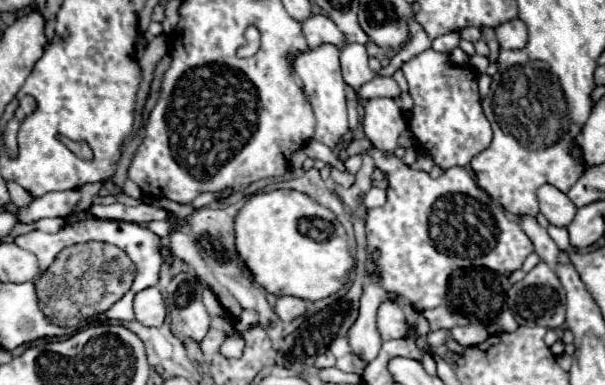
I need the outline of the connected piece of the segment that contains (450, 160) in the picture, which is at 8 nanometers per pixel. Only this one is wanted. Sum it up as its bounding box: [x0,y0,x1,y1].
[401,49,493,169]

